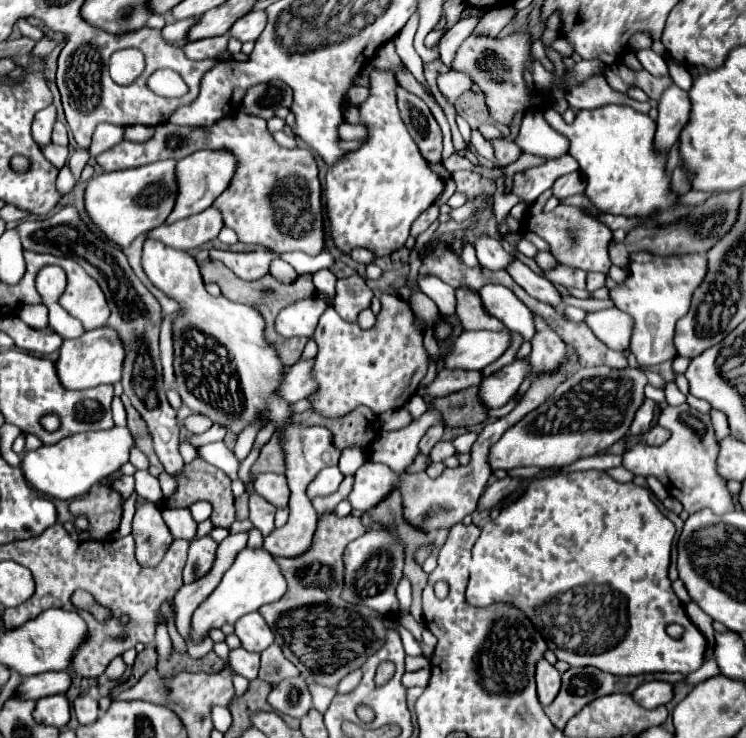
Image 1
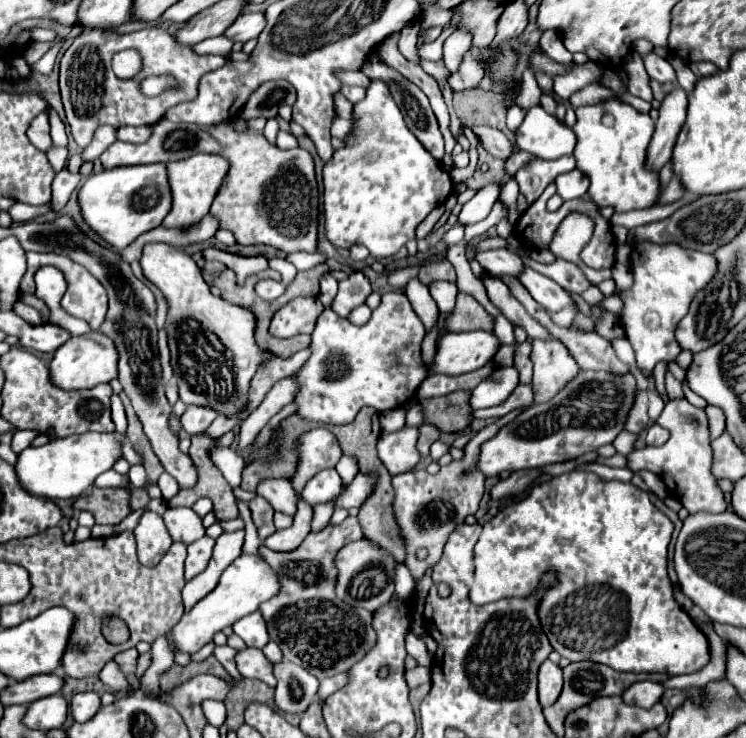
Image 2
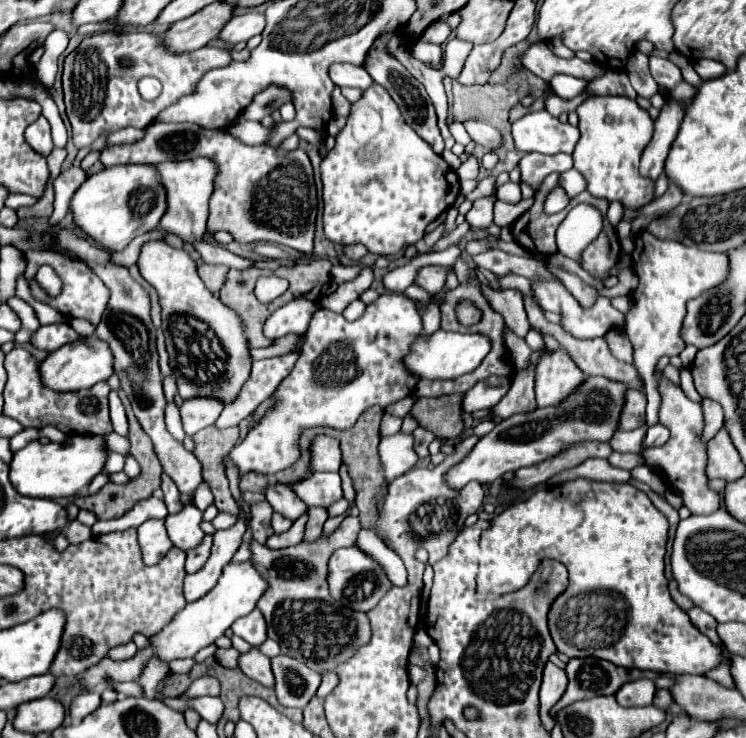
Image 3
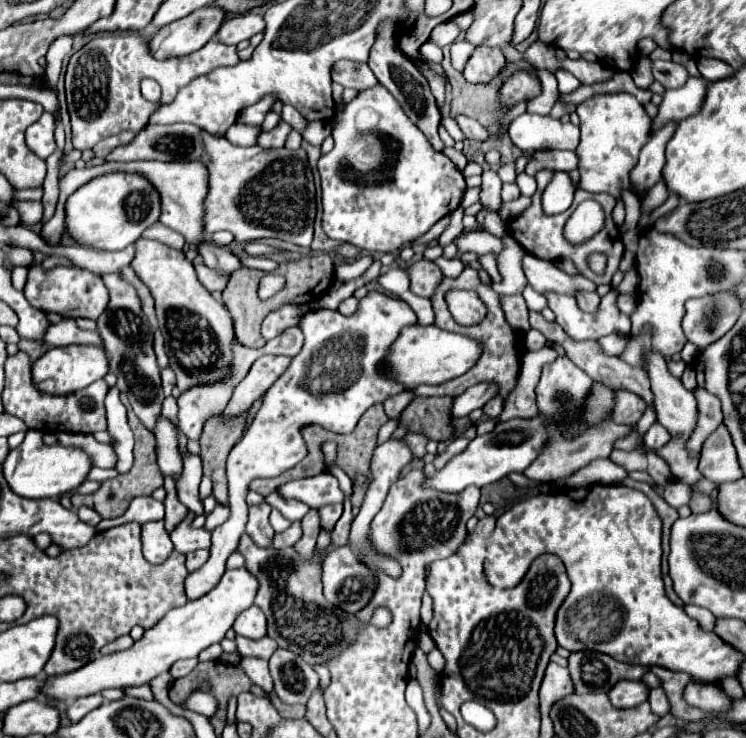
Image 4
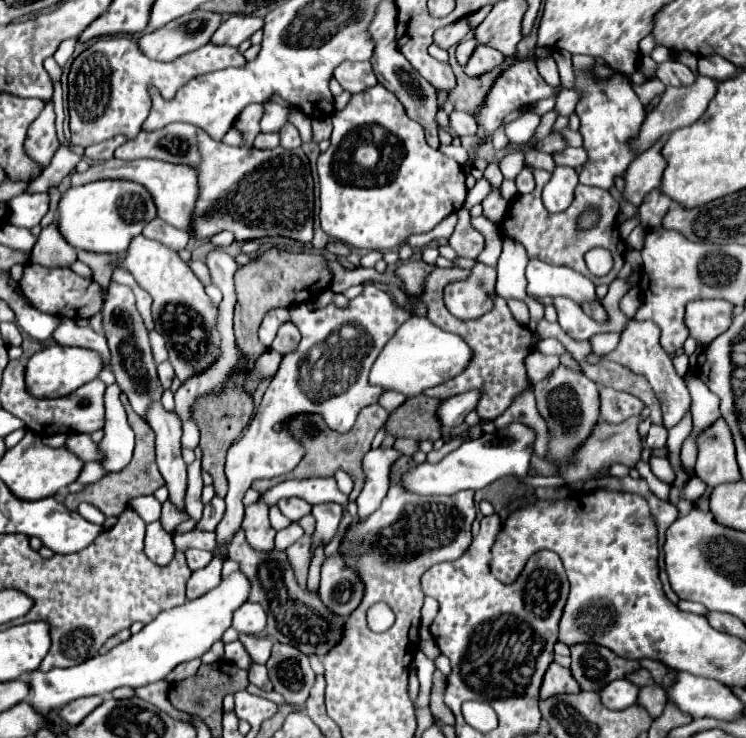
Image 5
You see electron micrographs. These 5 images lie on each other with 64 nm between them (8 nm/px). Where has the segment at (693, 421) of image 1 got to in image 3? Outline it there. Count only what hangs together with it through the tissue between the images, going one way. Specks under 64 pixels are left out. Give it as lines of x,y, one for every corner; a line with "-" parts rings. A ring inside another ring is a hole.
656,372
656,382
658,382
658,392
662,396
662,404
660,404
660,424
666,426
670,430
670,440
660,446
660,448
644,448
642,456
646,458
646,466
660,466
664,478
668,480
670,488
676,488
682,492
684,496
684,504
688,506
688,510
692,514
712,514
720,508
720,498
714,490
708,488
708,478
704,472
706,466
706,444
700,442
700,434
702,434
702,408
698,402
692,402
678,384
670,382
662,372

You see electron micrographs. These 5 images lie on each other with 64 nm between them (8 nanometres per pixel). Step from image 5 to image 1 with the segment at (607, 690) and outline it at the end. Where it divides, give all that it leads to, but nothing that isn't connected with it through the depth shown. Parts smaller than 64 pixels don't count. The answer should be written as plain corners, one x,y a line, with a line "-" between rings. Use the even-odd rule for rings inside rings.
644,682
634,692
632,698
644,708
656,708
672,700
672,684
668,682

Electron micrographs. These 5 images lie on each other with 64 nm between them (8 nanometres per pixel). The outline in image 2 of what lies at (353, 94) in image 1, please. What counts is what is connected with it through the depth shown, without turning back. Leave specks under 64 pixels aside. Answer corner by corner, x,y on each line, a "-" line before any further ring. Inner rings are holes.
343,85
340,89
340,92
352,103
356,104
357,102
364,99
366,95
366,89
358,86
348,86

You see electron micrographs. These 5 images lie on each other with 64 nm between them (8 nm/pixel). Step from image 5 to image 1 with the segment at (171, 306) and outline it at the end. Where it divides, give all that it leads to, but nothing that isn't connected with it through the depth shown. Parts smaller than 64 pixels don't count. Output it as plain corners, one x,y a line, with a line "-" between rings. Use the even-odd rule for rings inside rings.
146,240
142,268
148,280
158,282
156,286
162,290
168,288
164,294
180,306
180,314
172,324
172,338
176,390
182,402
238,434
256,416
256,410
268,406
268,394
276,390
276,382
284,376
280,356
264,338
264,318
252,306
208,294
198,264
188,252

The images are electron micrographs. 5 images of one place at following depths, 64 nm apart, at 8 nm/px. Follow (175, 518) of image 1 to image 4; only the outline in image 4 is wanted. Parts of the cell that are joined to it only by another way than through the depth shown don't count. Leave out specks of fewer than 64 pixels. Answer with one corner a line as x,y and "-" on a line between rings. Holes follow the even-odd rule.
190,514
182,524
178,524
174,528
174,532
170,534
174,545
174,550
188,554
199,548
210,548
212,540
210,540
210,532
204,530
204,528
190,528
190,522
192,522
194,514

